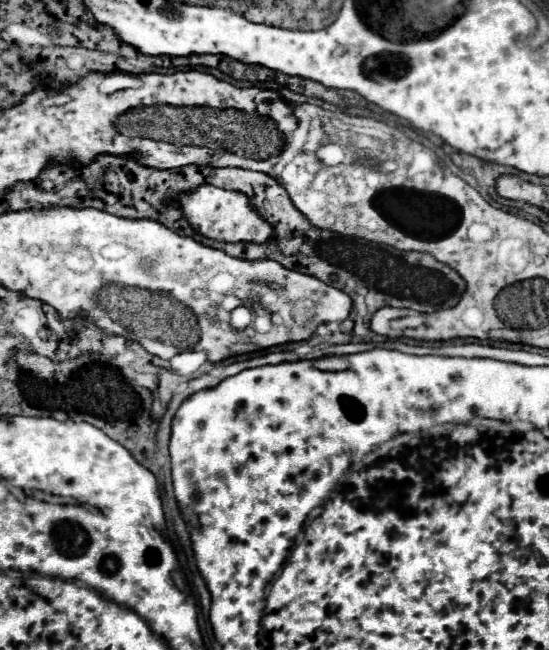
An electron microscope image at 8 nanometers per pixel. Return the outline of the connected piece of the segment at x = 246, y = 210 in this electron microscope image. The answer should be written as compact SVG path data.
M198 186L192 194L178 196L184 216L194 226L196 232L204 234L206 238L220 240L220 242L266 242L272 235L272 226L264 222L258 212L248 204L248 198L240 192L230 192L214 186Z

